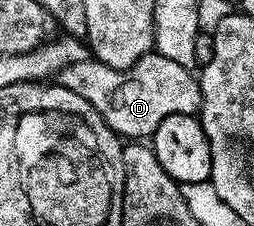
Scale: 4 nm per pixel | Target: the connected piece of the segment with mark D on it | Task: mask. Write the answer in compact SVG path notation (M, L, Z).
M157 51L146 53L131 69L113 69L93 59L72 63L57 74L56 81L68 87L68 91L84 95L84 99L100 111L111 131L122 139L153 138L156 127L160 127L168 115L197 114L202 107L199 78L173 59L164 59Z

